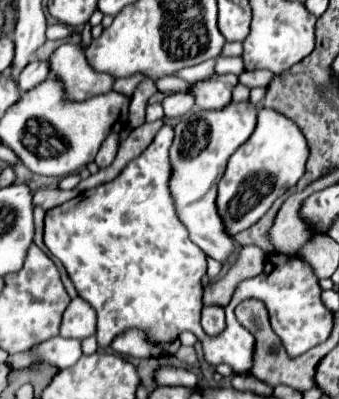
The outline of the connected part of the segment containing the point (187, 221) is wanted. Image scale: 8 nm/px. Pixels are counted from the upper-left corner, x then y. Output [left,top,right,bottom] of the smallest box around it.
[170,102,256,264]

